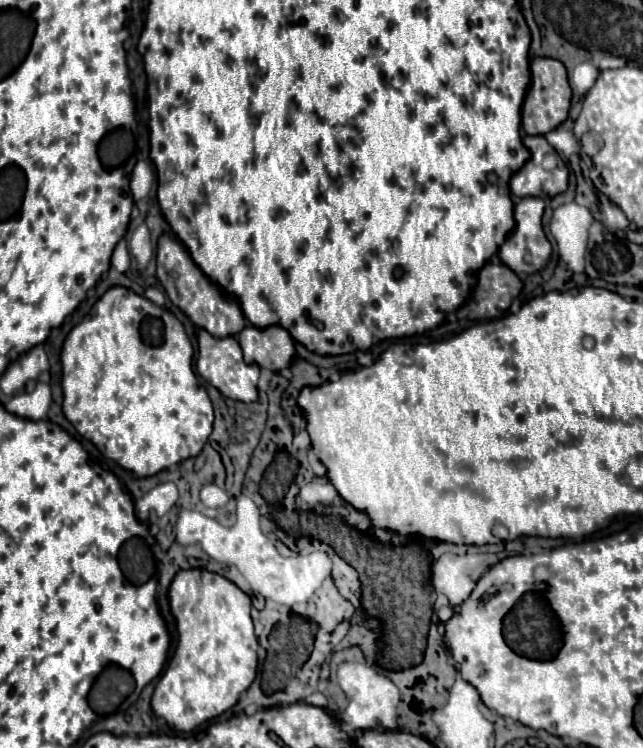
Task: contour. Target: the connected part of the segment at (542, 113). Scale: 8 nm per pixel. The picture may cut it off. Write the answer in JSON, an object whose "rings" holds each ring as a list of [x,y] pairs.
{"rings":[[[533,58],[531,60],[531,84],[521,108],[521,126],[527,134],[547,134],[557,128],[569,112],[571,88],[567,82],[565,66],[553,58]]]}

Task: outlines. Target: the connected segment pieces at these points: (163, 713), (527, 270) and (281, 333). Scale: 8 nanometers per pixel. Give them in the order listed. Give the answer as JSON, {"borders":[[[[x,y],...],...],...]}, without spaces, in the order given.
{"borders":[[[[179,570],[169,586],[169,604],[177,620],[177,646],[175,652],[155,684],[151,698],[151,710],[163,718],[171,728],[179,732],[191,732],[199,724],[217,718],[231,706],[235,706],[241,692],[249,688],[257,674],[257,636],[253,634],[253,622],[249,616],[251,600],[235,584],[229,584],[223,576],[209,570]]],[[[523,198],[519,204],[515,204],[515,228],[507,236],[507,240],[499,248],[499,258],[503,264],[507,264],[513,272],[517,274],[533,274],[539,272],[549,256],[551,256],[551,244],[545,238],[543,226],[541,226],[541,216],[543,216],[545,200],[543,198]]],[[[245,326],[237,334],[237,340],[243,348],[243,358],[247,364],[255,362],[261,368],[273,372],[287,368],[295,354],[293,338],[281,326],[267,326],[267,328]]]]}

